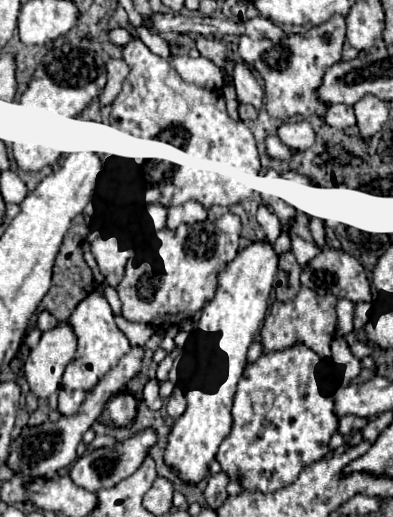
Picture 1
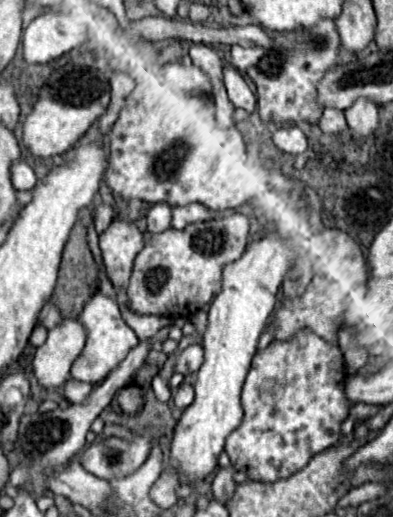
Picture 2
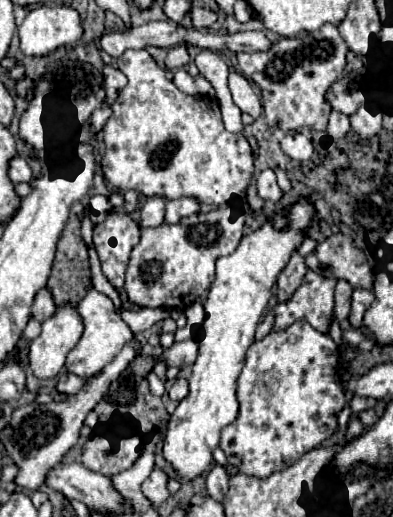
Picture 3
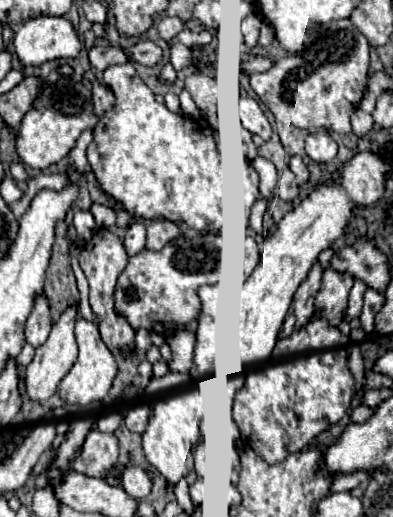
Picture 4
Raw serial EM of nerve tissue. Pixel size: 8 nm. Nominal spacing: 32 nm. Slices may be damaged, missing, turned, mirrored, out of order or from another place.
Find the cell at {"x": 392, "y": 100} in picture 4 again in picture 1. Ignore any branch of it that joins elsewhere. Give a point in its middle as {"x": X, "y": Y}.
{"x": 372, "y": 111}

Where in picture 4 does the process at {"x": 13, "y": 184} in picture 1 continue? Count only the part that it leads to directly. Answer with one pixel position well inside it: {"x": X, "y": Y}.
{"x": 10, "y": 192}

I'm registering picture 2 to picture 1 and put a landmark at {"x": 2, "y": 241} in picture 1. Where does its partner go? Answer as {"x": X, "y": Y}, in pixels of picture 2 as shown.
{"x": 10, "y": 233}

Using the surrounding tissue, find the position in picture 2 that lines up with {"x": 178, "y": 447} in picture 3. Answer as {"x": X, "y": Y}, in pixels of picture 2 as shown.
{"x": 183, "y": 453}

